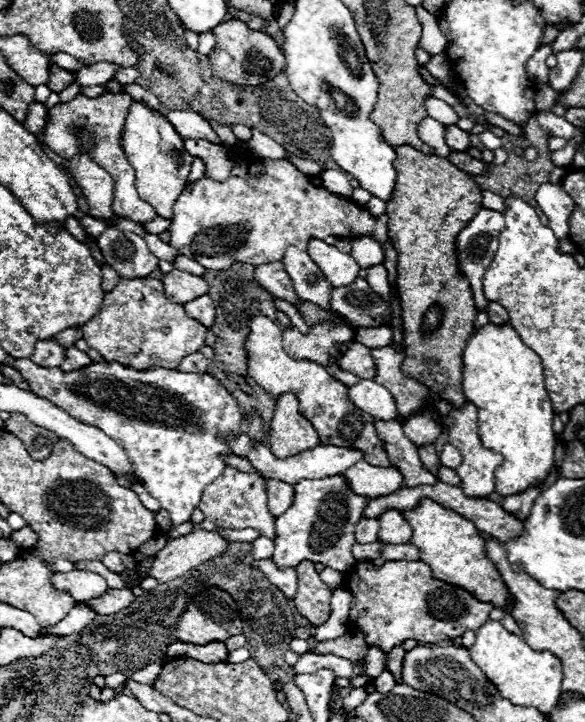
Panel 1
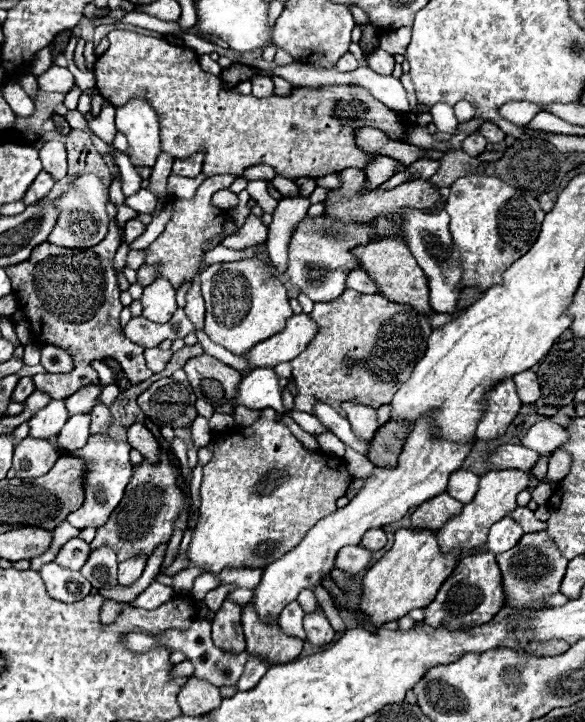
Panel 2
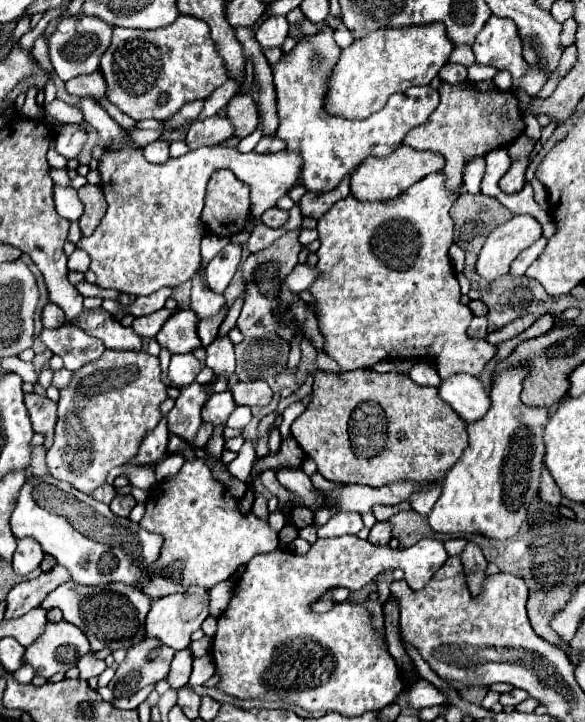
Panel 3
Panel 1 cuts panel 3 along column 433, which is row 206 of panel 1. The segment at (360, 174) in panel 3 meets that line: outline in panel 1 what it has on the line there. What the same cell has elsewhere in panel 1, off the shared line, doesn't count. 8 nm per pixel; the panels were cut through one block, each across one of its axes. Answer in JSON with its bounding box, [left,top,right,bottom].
[122,102,194,220]

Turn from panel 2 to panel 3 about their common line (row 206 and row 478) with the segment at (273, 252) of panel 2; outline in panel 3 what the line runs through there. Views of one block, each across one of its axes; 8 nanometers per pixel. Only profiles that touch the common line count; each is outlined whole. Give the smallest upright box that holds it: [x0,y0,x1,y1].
[276,468,320,506]

